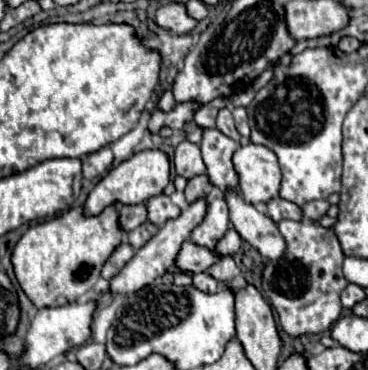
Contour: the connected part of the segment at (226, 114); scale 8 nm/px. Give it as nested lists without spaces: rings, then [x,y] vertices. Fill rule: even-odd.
[[[220,109],[220,113],[218,113],[218,119],[216,119],[216,127],[224,133],[224,135],[228,135],[230,139],[234,139],[234,141],[238,141],[240,139],[240,133],[236,131],[236,127],[234,127],[234,117],[232,117],[232,111],[230,109]]]

